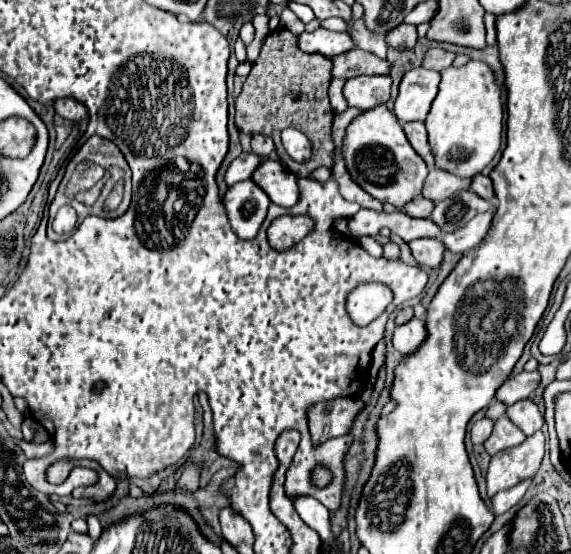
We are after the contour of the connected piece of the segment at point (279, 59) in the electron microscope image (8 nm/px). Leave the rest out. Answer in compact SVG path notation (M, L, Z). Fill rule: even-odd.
M279 29L273 31L257 61L253 63L253 69L243 85L241 95L237 97L235 109L235 125L245 133L263 133L269 135L275 141L279 159L299 177L309 177L317 167L329 167L335 163L335 143L331 137L331 121L333 121L333 109L329 105L329 83L331 83L331 69L333 63L329 57L319 53L305 53L297 47L297 37L291 37L291 31ZM285 127L297 127L301 129L309 141L313 143L313 159L305 163L293 161L287 151L281 145L281 131Z

